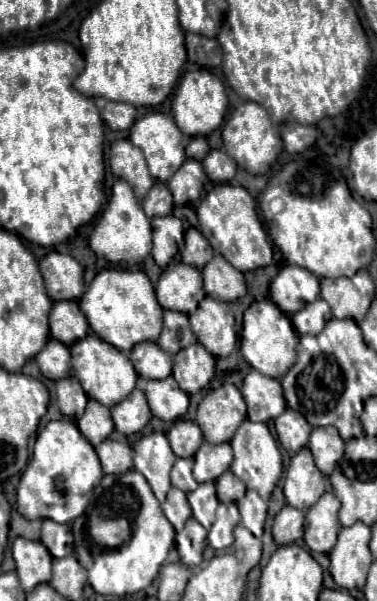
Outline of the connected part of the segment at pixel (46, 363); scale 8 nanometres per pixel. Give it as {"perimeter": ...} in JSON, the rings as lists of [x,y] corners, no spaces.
{"perimeter":[[[49,340],[45,348],[35,356],[41,374],[49,380],[67,378],[71,374],[71,354],[69,348],[59,340]]]}

